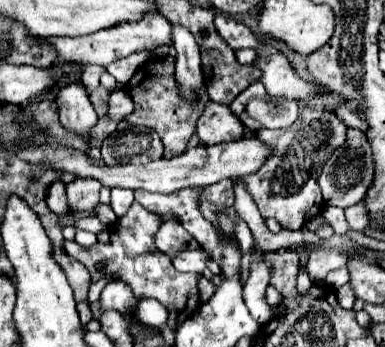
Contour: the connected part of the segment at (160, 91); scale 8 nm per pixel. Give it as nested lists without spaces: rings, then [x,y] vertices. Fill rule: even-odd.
[[[167,55],[163,61],[149,61],[141,69],[141,73],[143,73],[141,79],[129,91],[135,103],[135,109],[123,121],[129,125],[145,125],[145,127],[155,129],[165,145],[165,155],[163,155],[165,159],[181,155],[187,147],[189,137],[195,133],[195,121],[203,113],[205,103],[209,103],[207,89],[203,85],[199,89],[199,99],[195,103],[187,103],[183,95],[179,95],[179,83],[175,83],[175,57],[171,55]]]

